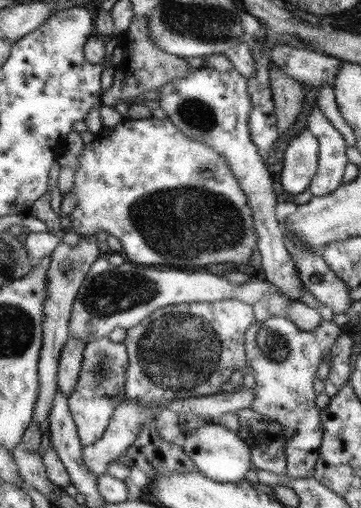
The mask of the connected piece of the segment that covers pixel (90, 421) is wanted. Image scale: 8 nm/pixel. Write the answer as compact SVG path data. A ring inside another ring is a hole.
M108 337L86 343L78 383L67 398L83 445L92 445L103 437L116 406L125 399L126 370L128 355L124 343L112 342Z

